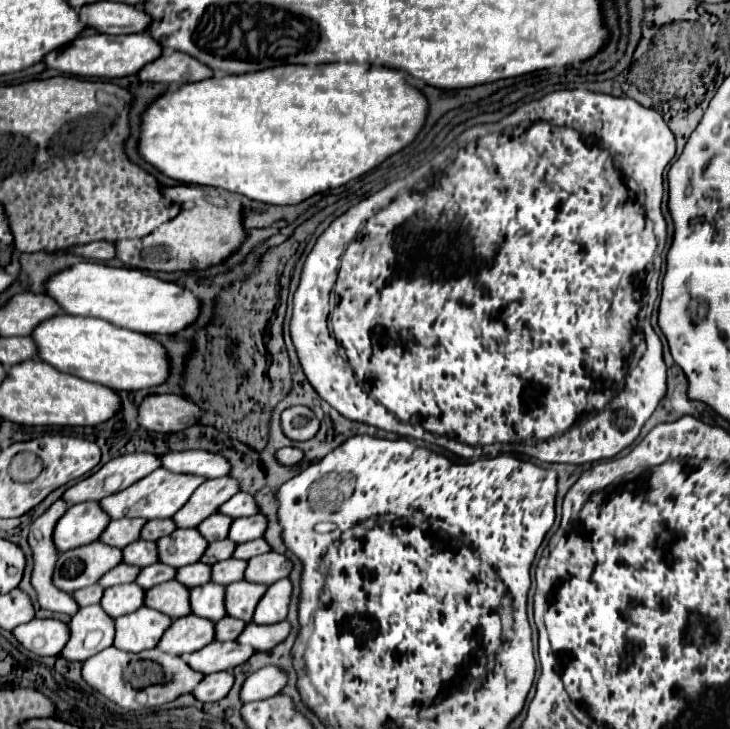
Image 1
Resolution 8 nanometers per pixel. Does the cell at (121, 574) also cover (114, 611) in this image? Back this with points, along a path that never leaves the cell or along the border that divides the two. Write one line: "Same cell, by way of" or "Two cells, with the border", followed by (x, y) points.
Two cells, with the border (105, 589), (111, 588), (112, 586), (127, 584), (136, 581)

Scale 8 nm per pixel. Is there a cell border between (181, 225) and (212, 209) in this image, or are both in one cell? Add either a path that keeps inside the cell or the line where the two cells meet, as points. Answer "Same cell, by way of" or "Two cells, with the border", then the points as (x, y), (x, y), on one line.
Same cell, by way of (197, 216)

